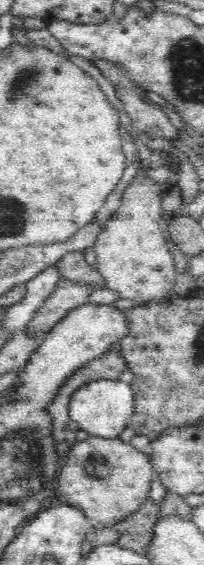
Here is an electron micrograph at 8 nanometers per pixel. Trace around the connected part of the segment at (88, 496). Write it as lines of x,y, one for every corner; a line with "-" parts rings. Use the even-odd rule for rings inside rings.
90,435
85,441
76,441
64,455
59,477
55,484
55,493
59,500
75,507
81,507
87,517
93,522
93,528
113,526
116,522
129,516
133,511
142,506
143,501
149,496
154,477
153,463
149,455
133,447
131,443
125,443
119,436
113,438
97,437

